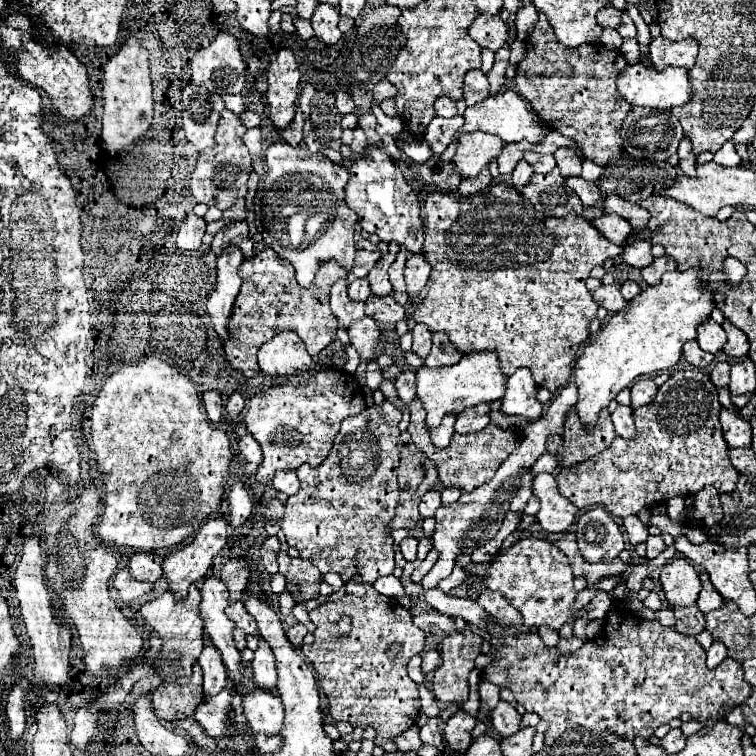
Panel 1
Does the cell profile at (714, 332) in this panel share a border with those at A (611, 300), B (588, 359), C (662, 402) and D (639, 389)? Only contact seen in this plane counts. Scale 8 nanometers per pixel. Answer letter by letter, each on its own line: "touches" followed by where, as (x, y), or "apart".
A: apart
B: touches (698, 324)
C: apart
D: apart

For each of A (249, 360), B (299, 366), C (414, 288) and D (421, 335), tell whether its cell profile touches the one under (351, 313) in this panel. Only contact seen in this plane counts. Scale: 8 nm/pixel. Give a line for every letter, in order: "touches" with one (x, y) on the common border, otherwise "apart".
A: touches (329, 298)
B: apart
C: apart
D: apart

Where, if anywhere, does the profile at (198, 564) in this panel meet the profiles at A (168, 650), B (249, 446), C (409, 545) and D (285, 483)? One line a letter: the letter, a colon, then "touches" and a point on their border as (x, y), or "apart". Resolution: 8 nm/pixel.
A: touches (181, 598)
B: apart
C: apart
D: apart

